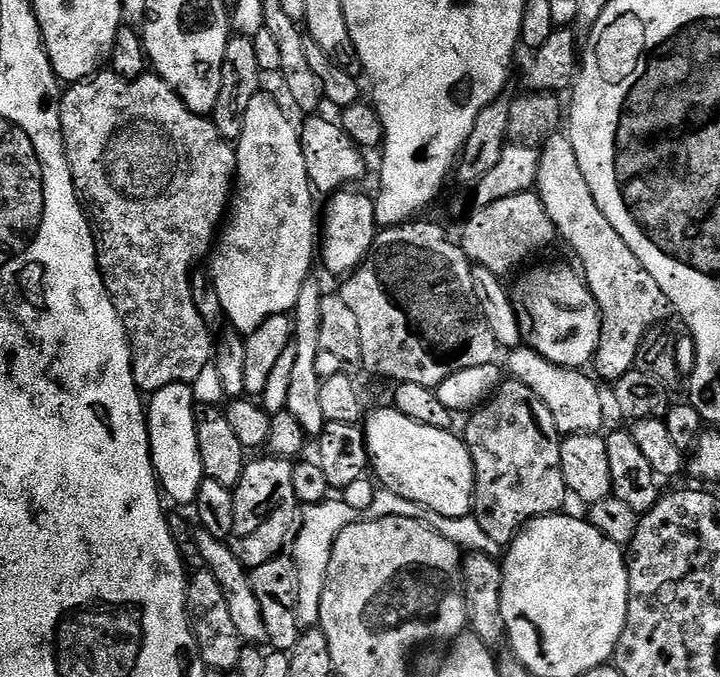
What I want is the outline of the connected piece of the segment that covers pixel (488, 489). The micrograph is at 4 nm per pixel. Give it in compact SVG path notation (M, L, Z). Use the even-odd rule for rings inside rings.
M505 379L492 393L490 399L481 404L467 417L468 425L462 431L462 439L470 450L476 475L476 493L472 499L472 511L478 526L486 530L487 536L494 538L501 546L507 546L516 538L517 532L530 520L539 516L559 513L564 499L570 493L562 474L562 434L554 422L554 414L530 386L521 380Z

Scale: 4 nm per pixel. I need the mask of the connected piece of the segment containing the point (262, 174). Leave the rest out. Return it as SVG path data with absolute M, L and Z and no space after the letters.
M257 94L254 98L250 98L250 107L246 110L246 127L242 130L242 138L235 141L236 179L234 181L234 191L230 197L230 211L227 213L226 223L223 225L222 231L215 241L214 251L210 256L210 261L212 260L210 278L218 290L218 299L222 302L225 321L241 334L258 330L258 326L262 326L262 322L266 322L271 316L282 316L291 313L295 309L298 302L298 294L302 290L302 286L310 279L311 272L308 271L312 268L312 255L315 252L317 255L318 252L318 208L316 212L315 206L312 205L314 189L306 174L306 162L302 158L300 133L297 125L295 123L292 125L288 121L288 116L280 109L279 102L272 96L264 95Z

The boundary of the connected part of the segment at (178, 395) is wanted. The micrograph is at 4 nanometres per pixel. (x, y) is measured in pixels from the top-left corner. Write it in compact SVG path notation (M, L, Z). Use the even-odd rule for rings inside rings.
M171 384L151 393L146 404L148 441L152 451L152 465L163 495L176 504L195 505L198 490L205 480L202 454L198 450L196 396L192 384Z

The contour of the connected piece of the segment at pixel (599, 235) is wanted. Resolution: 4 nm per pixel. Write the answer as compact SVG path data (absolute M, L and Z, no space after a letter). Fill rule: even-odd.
M566 134L552 135L540 148L534 191L542 198L546 214L550 214L557 237L565 240L572 247L573 254L584 263L584 283L592 291L600 311L600 341L594 357L595 375L601 381L621 380L635 369L638 346L645 334L663 325L663 320L670 316L666 294L662 294L662 286L654 282L650 270L646 270L642 262L634 258L634 250L622 242L618 230L610 226L606 214L598 210L598 202L594 202L594 194L590 194L590 185L582 174L582 166L578 166L578 154L574 154L572 140Z

